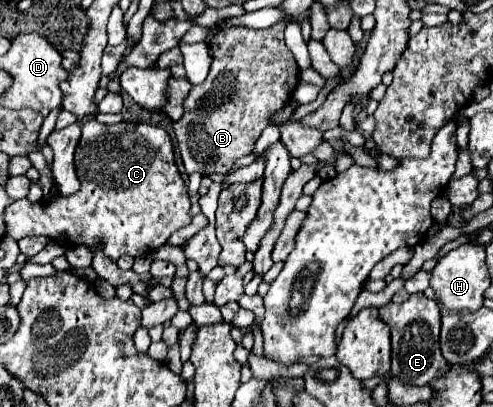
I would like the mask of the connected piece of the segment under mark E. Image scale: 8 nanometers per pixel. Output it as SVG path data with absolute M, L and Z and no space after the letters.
M413 293L401 305L385 305L379 309L381 319L391 327L391 345L393 345L393 365L391 375L405 385L427 385L433 379L439 379L449 371L447 361L441 355L439 345L435 345L435 335L441 331L441 311L433 299L427 299L423 293Z

